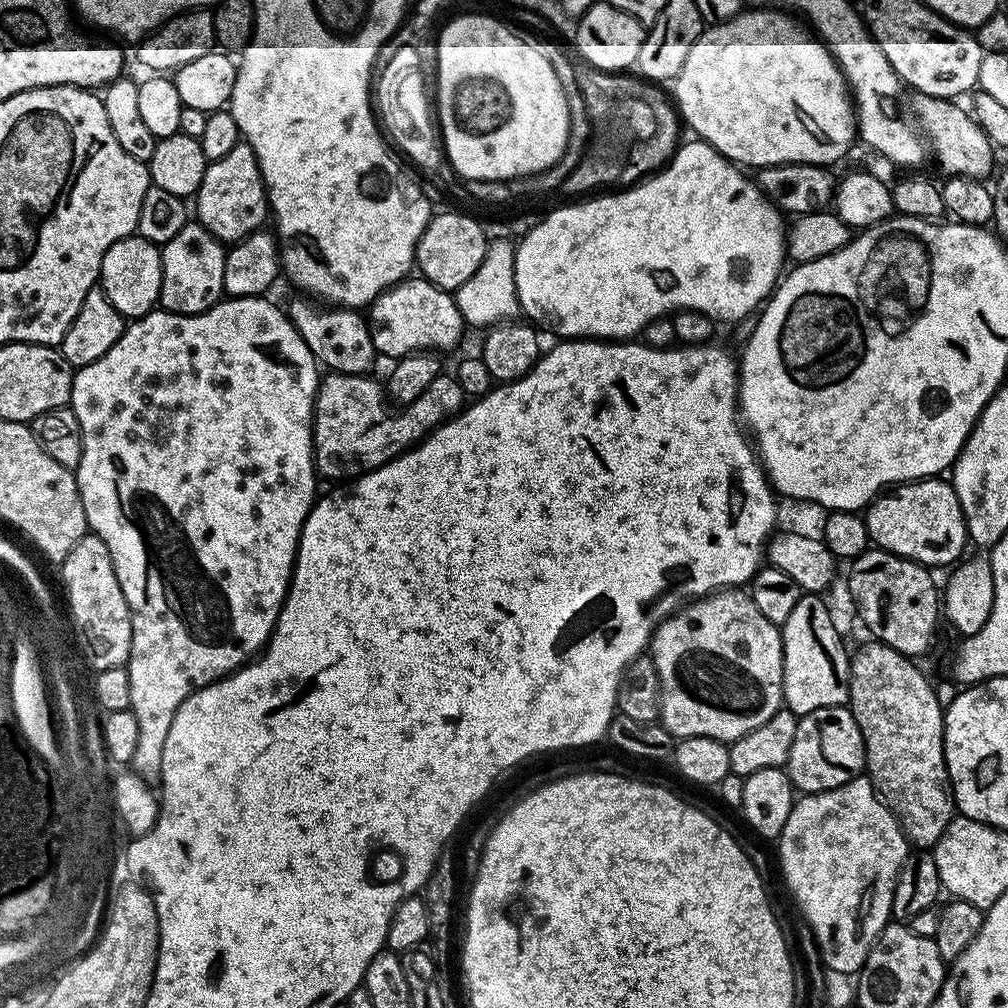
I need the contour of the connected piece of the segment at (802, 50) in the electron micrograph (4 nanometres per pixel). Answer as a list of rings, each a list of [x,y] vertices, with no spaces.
[[[757,7],[755,10],[741,11],[740,15],[721,24],[705,27],[699,38],[690,46],[690,54],[686,54],[686,62],[682,62],[682,70],[676,75],[674,87],[674,104],[682,117],[683,123],[693,128],[695,135],[714,150],[718,150],[726,159],[745,169],[759,170],[768,167],[778,167],[780,164],[813,164],[832,166],[835,160],[840,160],[848,152],[852,139],[857,139],[856,110],[853,107],[853,98],[843,72],[827,45],[815,35],[804,33],[805,25],[795,20],[795,15],[784,10],[773,10],[771,7]]]

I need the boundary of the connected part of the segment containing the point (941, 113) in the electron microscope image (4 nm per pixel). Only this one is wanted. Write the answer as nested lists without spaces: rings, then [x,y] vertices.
[[[917,93],[914,98],[913,102],[912,99],[910,102],[913,113],[919,120],[921,131],[929,144],[931,153],[933,150],[938,166],[944,172],[943,175],[979,180],[985,179],[988,174],[990,176],[996,150],[986,138],[980,124],[976,123],[975,117],[965,107],[962,109],[956,106],[957,103],[953,101],[920,93]]]

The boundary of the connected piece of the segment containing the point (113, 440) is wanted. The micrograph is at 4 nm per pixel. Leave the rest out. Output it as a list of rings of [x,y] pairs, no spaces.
[[[264,296],[224,298],[212,308],[207,308],[206,311],[199,312],[193,316],[183,316],[177,312],[153,310],[146,313],[143,318],[133,319],[125,327],[122,338],[118,338],[118,342],[114,342],[114,346],[110,346],[110,350],[106,350],[106,354],[102,358],[98,358],[98,362],[90,362],[84,368],[75,369],[72,378],[70,407],[72,413],[78,418],[80,429],[82,430],[82,458],[80,459],[80,465],[74,469],[76,485],[80,487],[82,506],[84,507],[86,522],[91,535],[102,538],[102,542],[106,542],[106,550],[110,550],[110,562],[114,562],[114,574],[118,578],[118,586],[122,586],[122,594],[126,598],[128,609],[132,615],[132,645],[130,646],[126,667],[130,674],[130,711],[134,714],[134,718],[138,718],[138,746],[134,749],[134,758],[130,768],[143,780],[149,782],[159,781],[160,771],[162,770],[162,746],[166,742],[166,734],[170,734],[170,722],[174,722],[174,714],[178,710],[178,706],[182,706],[182,702],[186,702],[188,695],[196,691],[196,689],[204,688],[207,684],[212,684],[224,676],[231,676],[233,672],[244,667],[263,649],[268,639],[272,637],[276,619],[280,613],[281,606],[284,604],[284,597],[288,595],[288,581],[292,579],[292,565],[296,563],[296,546],[300,543],[300,531],[304,525],[305,518],[308,517],[308,512],[318,496],[318,491],[316,492],[318,473],[314,467],[312,454],[312,414],[316,411],[316,390],[320,387],[321,379],[322,372],[318,367],[318,361],[314,358],[310,346],[306,346],[306,342],[292,325],[292,321],[288,319],[287,311],[281,305],[279,308],[278,305],[271,304],[268,298]]]

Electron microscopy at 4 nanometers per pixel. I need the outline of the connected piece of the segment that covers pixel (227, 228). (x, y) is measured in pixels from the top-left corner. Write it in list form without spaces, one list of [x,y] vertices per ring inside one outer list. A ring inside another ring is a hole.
[[[243,142],[238,143],[234,146],[234,150],[227,152],[224,157],[211,161],[206,174],[202,174],[202,186],[196,192],[194,203],[196,203],[196,208],[194,204],[195,219],[214,239],[219,240],[225,246],[238,244],[251,232],[263,229],[264,219],[266,221],[269,219],[270,209],[268,195],[264,189],[264,179],[258,166],[258,158],[252,147]]]

